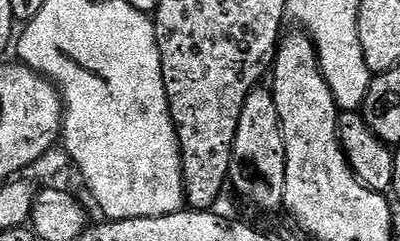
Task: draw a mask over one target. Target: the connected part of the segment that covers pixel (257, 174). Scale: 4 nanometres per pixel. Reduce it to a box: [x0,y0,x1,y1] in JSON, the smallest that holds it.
[229,88,285,211]

